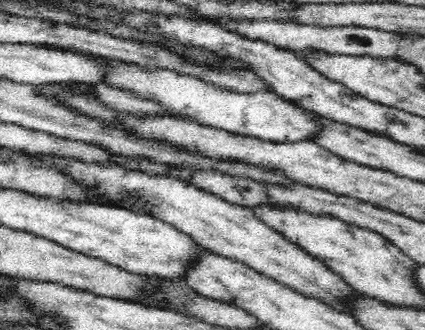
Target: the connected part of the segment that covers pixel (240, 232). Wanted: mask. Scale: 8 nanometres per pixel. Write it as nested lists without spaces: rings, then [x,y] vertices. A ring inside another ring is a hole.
[[[55,156],[39,158],[55,164],[69,176],[75,176],[85,185],[91,185],[91,188],[95,186],[98,193],[111,201],[111,205],[166,221],[194,237],[208,251],[248,265],[256,272],[304,296],[311,296],[339,313],[353,314],[354,302],[361,299],[362,293],[347,283],[331,266],[265,224],[252,209],[227,203],[194,185],[187,185],[170,177],[151,177],[141,172],[129,172],[118,165],[84,164],[82,161]]]

